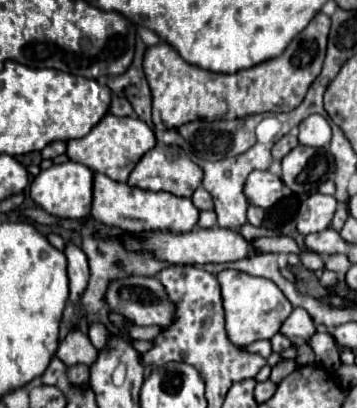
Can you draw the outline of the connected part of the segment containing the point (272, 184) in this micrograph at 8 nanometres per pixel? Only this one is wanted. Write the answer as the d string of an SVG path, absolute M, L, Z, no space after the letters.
M255 171L247 177L245 195L253 205L259 205L263 209L272 207L269 210L276 210L276 206L282 206L281 202L279 204L277 201L283 197L283 193L285 193L285 185L281 177L273 175L271 171Z

